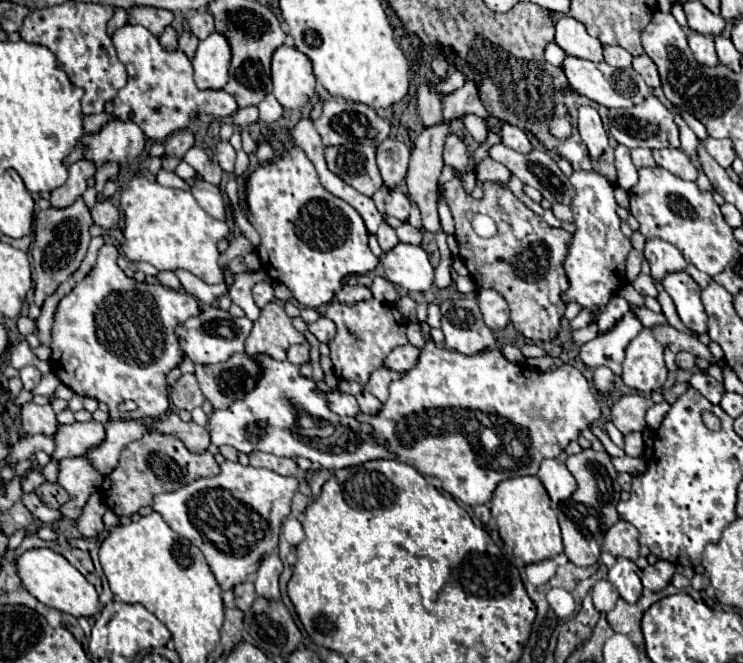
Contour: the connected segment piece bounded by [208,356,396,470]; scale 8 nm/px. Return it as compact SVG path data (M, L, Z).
M268 356L254 358L262 362L262 376L246 398L236 400L228 410L216 410L210 416L208 430L212 444L230 444L244 454L260 450L288 458L302 456L328 470L340 470L378 458L396 458L388 444L376 440L370 424L360 424L356 418L342 418L334 414L326 394L318 390L312 378L302 376L298 366L288 360L278 362Z

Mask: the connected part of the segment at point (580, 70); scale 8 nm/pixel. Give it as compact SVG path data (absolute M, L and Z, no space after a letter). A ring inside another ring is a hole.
M556 42L546 46L546 60L556 68L562 68L562 62L564 62L564 72L570 80L570 88L576 90L578 94L582 94L606 108L632 108L648 98L650 88L646 86L646 82L634 68L626 68L624 72L620 72L606 62L590 62L590 60L580 60L574 56L566 56L566 60L564 60L564 56L566 56L564 50Z

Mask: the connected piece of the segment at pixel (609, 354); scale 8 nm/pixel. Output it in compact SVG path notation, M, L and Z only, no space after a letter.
M628 312L610 332L596 336L594 340L580 346L578 356L584 366L592 370L598 366L608 366L616 376L620 376L623 371L624 350L640 330L640 320L634 316L634 312Z

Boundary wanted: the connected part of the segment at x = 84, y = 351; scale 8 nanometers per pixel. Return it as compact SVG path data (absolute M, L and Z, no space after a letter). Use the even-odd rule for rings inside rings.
M104 244L98 252L98 260L92 272L80 284L76 284L68 296L60 300L52 324L50 366L52 372L60 378L60 382L64 382L76 394L90 396L96 398L98 402L108 404L110 416L114 420L156 418L166 414L170 406L166 374L172 368L176 368L184 358L174 328L184 320L198 316L200 308L196 298L182 290L172 290L162 284L146 284L128 278L120 270L116 260L118 260L118 248L114 244ZM128 400L136 404L136 410L122 412L120 404Z

